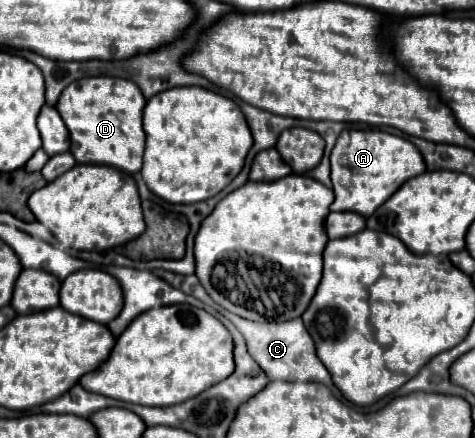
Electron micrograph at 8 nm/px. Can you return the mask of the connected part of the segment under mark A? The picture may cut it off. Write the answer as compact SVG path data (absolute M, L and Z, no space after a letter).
M344 129L332 149L330 161L332 185L336 195L334 203L330 205L330 211L354 211L364 217L370 217L408 179L426 171L422 155L410 141L392 133L372 129Z

